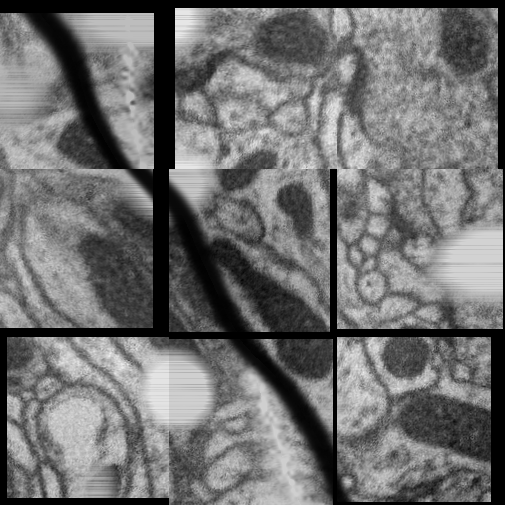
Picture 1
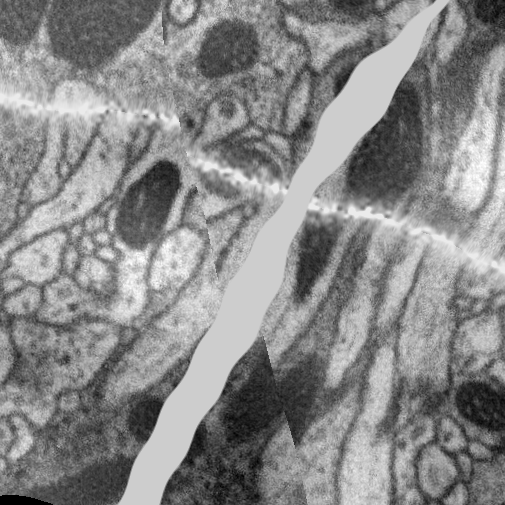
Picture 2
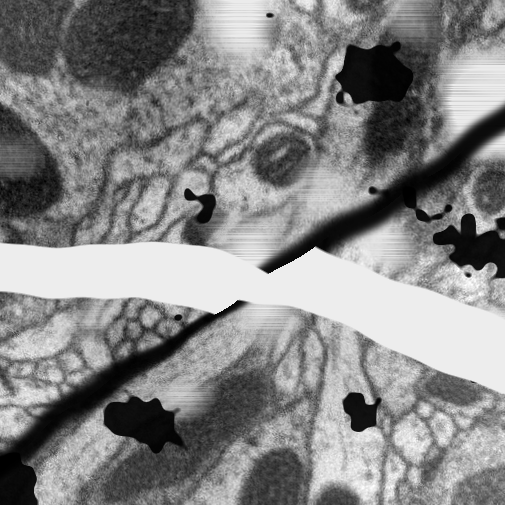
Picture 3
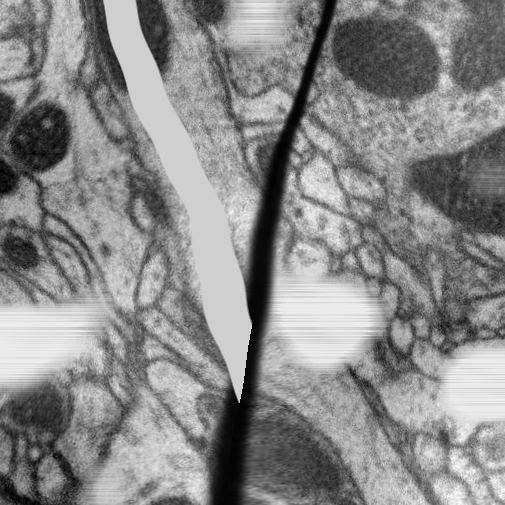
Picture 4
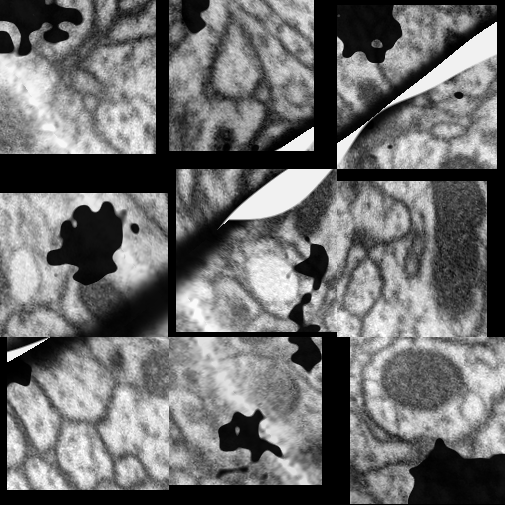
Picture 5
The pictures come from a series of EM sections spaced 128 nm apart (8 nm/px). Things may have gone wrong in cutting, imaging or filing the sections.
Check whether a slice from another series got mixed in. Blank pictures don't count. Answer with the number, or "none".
5

